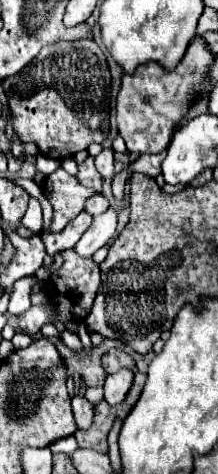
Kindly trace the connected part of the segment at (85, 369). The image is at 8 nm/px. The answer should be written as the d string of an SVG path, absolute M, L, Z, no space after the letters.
M104 337L103 341L97 347L93 346L91 349L84 348L82 352L74 353L62 340L56 338L50 339L54 341L60 356L64 359L64 363L66 363L68 377L72 377L72 375L78 373L84 379L86 387L103 385L108 375L103 367L98 365L100 355L104 351L120 349L120 347L125 346L123 343L120 343L120 340Z

